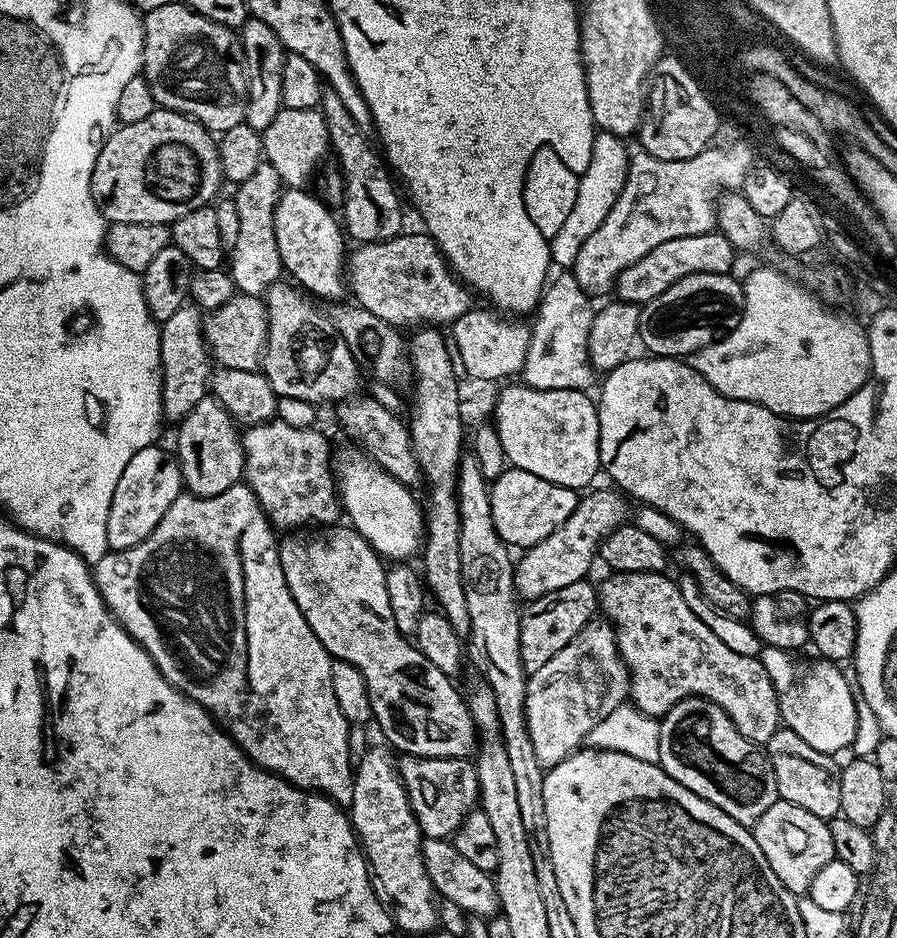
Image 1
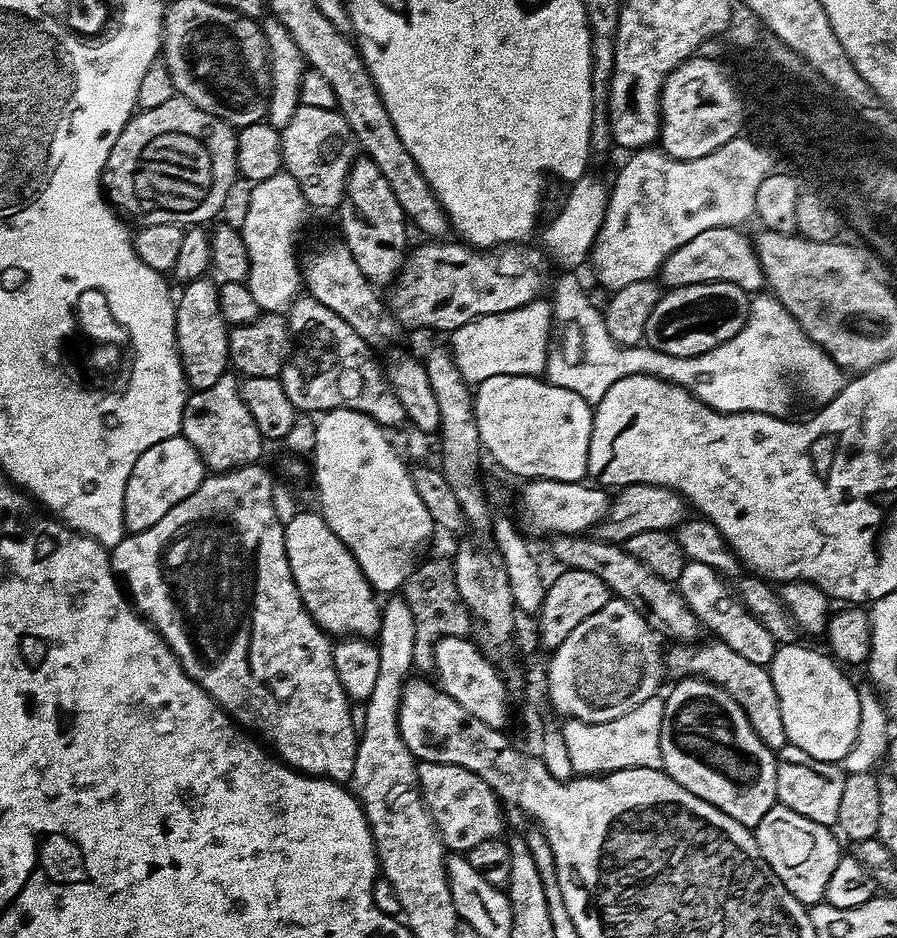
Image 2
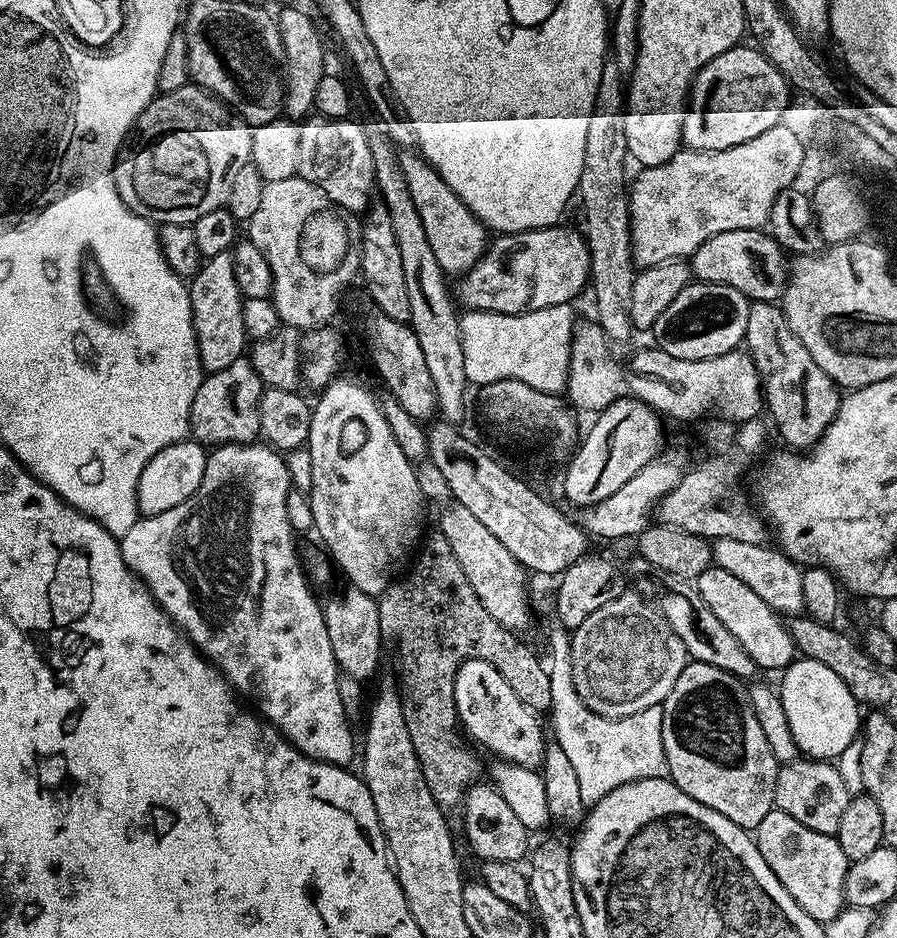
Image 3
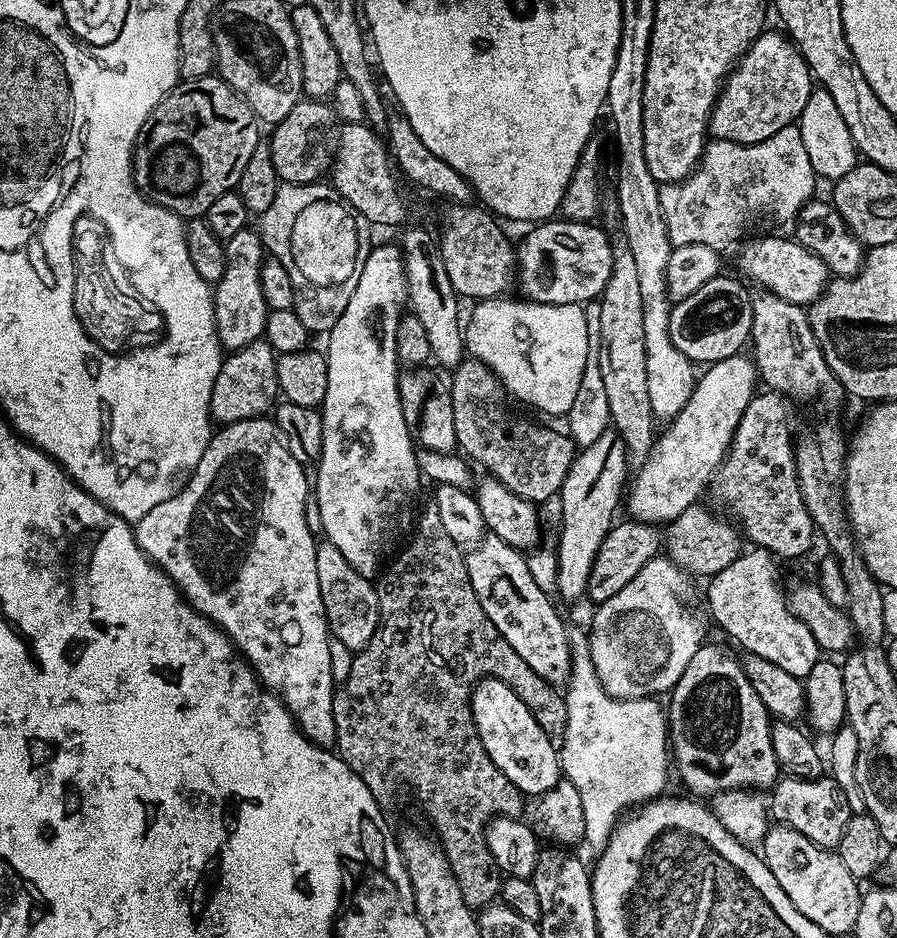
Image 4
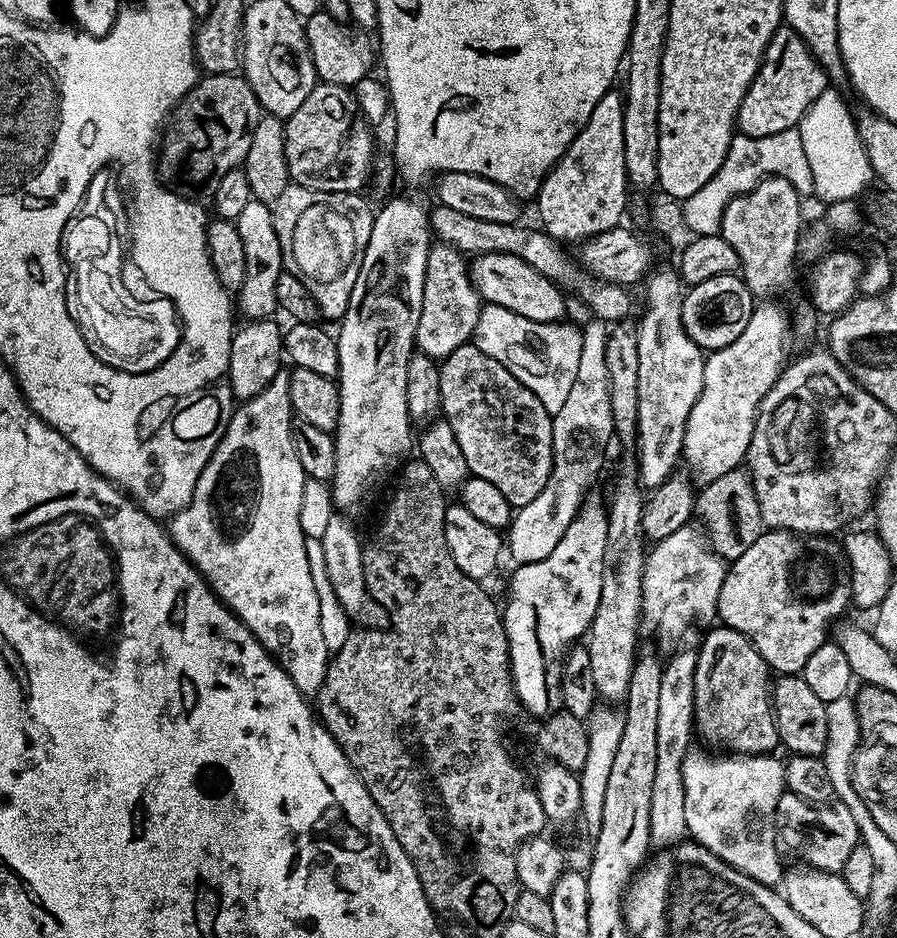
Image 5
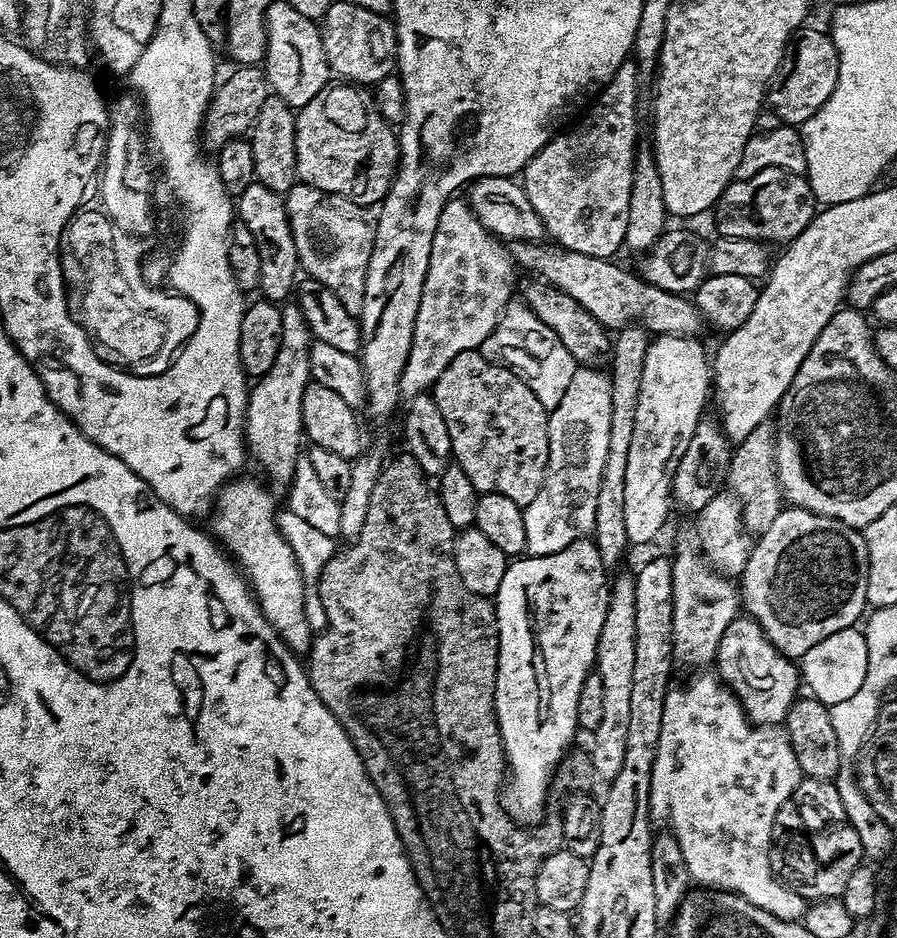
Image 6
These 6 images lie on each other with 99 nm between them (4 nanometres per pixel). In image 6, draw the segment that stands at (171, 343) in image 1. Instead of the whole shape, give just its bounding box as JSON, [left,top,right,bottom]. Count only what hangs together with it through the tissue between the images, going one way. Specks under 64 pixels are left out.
[238,182,301,302]

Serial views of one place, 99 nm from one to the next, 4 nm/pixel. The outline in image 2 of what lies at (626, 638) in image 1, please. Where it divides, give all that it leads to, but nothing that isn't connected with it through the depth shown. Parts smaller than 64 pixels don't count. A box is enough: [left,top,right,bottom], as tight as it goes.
[666,638,788,750]

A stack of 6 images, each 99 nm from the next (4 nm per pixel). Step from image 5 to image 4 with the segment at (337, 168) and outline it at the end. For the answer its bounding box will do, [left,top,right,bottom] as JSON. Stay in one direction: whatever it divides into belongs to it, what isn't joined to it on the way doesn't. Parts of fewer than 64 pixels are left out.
[267,98,334,184]

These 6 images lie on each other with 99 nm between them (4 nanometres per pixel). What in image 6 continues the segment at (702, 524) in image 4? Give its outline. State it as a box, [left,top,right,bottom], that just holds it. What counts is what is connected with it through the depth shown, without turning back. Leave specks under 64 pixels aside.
[726,423,782,533]

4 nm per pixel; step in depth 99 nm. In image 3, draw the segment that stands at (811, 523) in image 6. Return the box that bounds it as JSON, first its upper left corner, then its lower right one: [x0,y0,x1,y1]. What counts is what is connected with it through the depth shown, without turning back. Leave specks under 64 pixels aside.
[694,566,797,670]

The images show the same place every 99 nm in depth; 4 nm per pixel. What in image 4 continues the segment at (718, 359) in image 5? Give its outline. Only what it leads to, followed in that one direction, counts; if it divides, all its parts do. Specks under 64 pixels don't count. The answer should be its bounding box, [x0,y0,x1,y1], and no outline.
[626,354,758,526]

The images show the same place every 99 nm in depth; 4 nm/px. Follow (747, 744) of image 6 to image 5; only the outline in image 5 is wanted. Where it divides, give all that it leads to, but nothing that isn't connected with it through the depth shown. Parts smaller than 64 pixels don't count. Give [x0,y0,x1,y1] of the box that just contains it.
[682,751,785,886]

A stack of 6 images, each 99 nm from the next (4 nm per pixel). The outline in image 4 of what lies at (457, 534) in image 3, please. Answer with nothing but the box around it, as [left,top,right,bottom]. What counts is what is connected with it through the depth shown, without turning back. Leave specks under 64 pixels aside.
[465,534,571,686]

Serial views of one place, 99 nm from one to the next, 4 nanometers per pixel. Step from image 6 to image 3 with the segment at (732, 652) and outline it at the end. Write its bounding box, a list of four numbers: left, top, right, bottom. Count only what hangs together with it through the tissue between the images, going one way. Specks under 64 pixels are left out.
[662,660,778,830]

